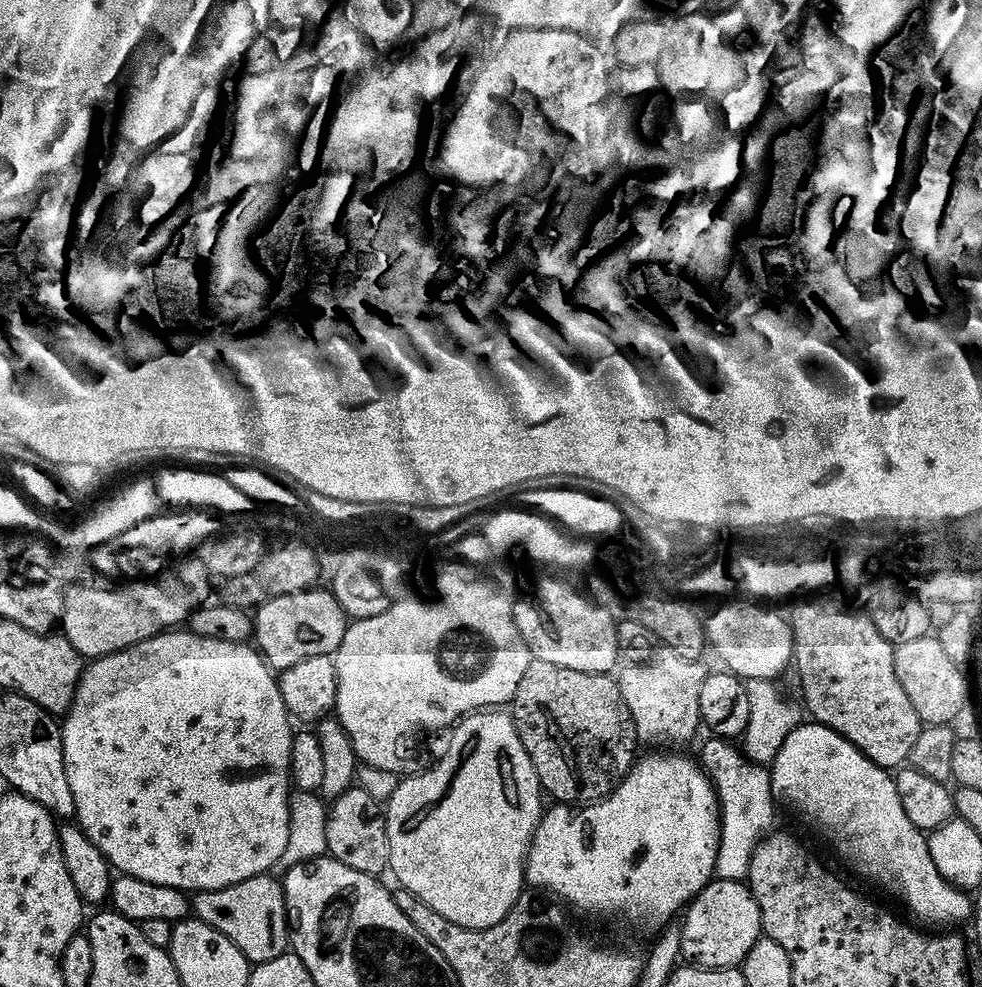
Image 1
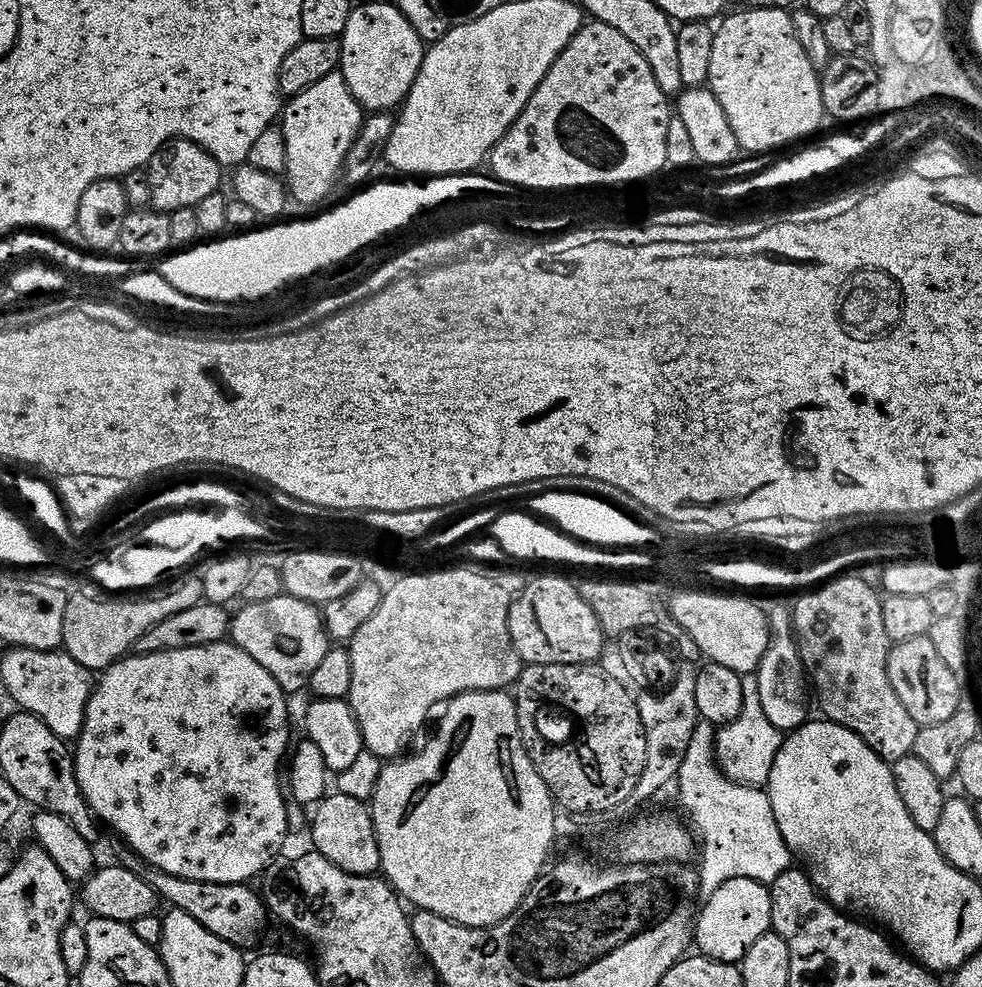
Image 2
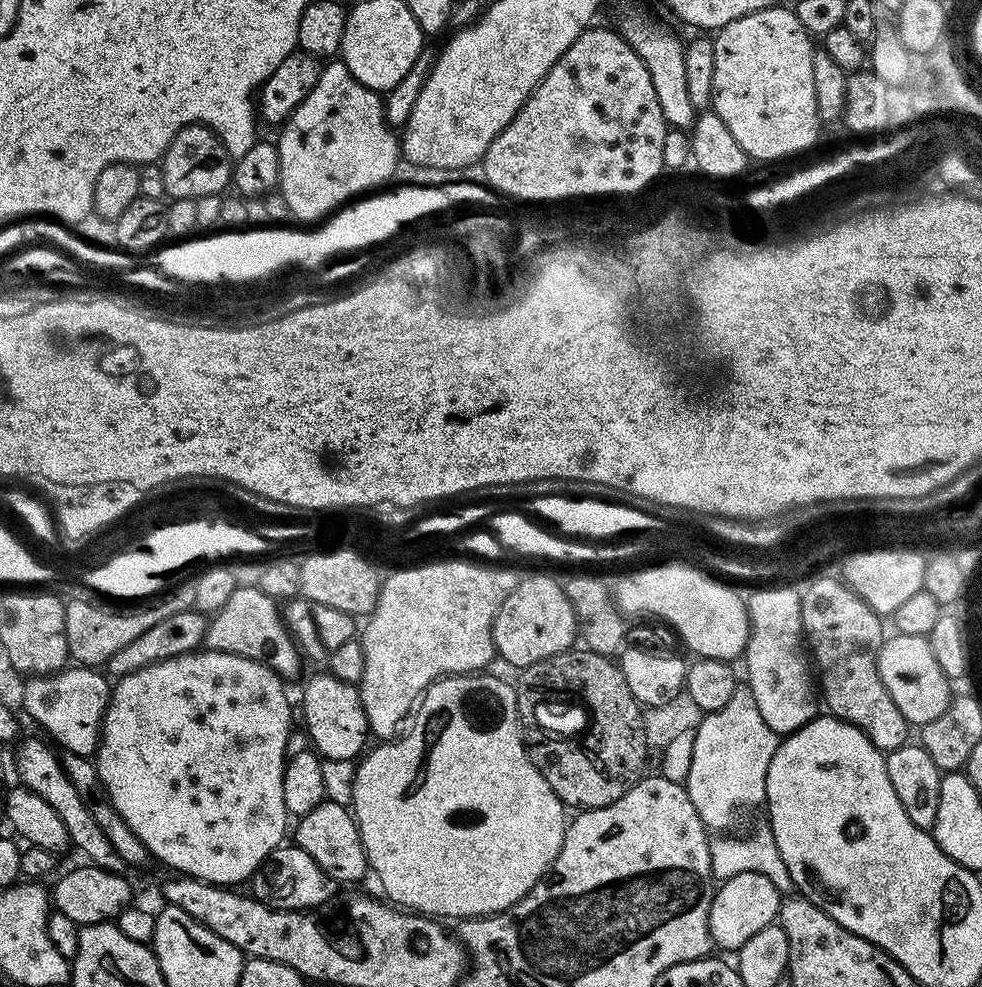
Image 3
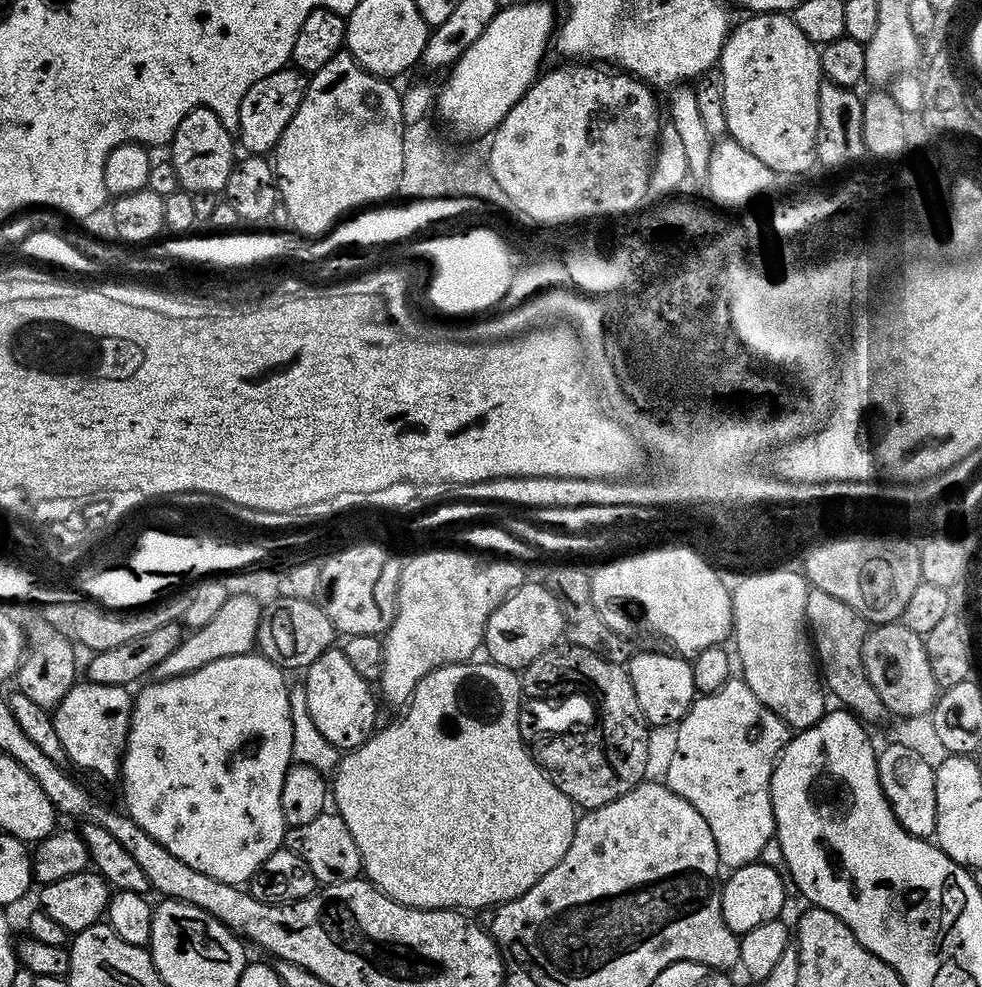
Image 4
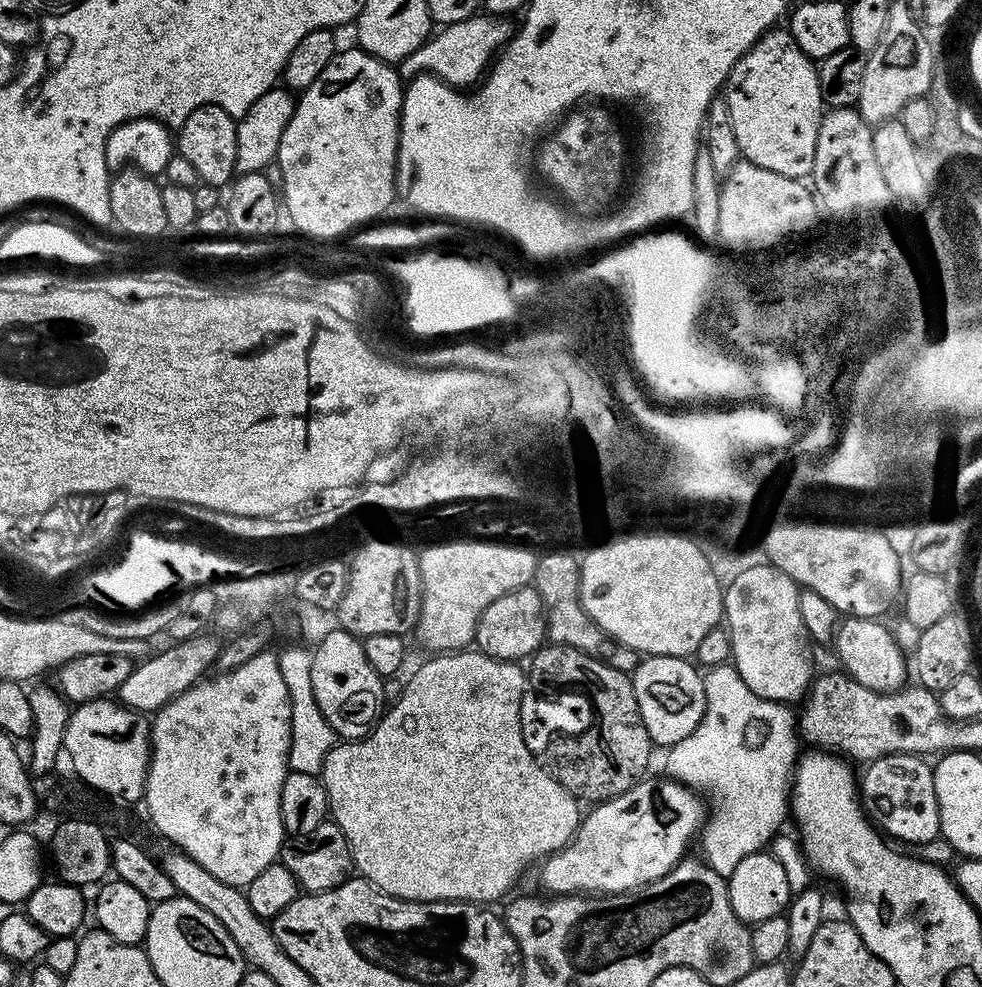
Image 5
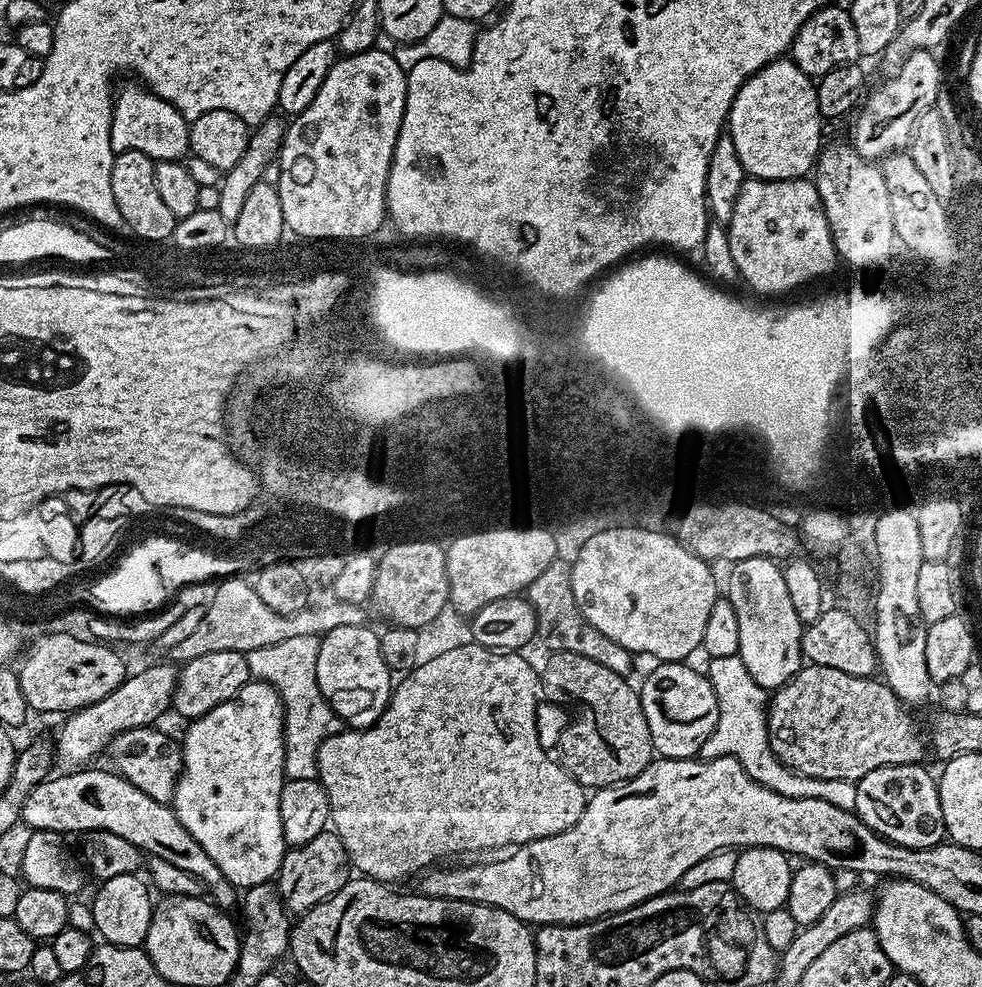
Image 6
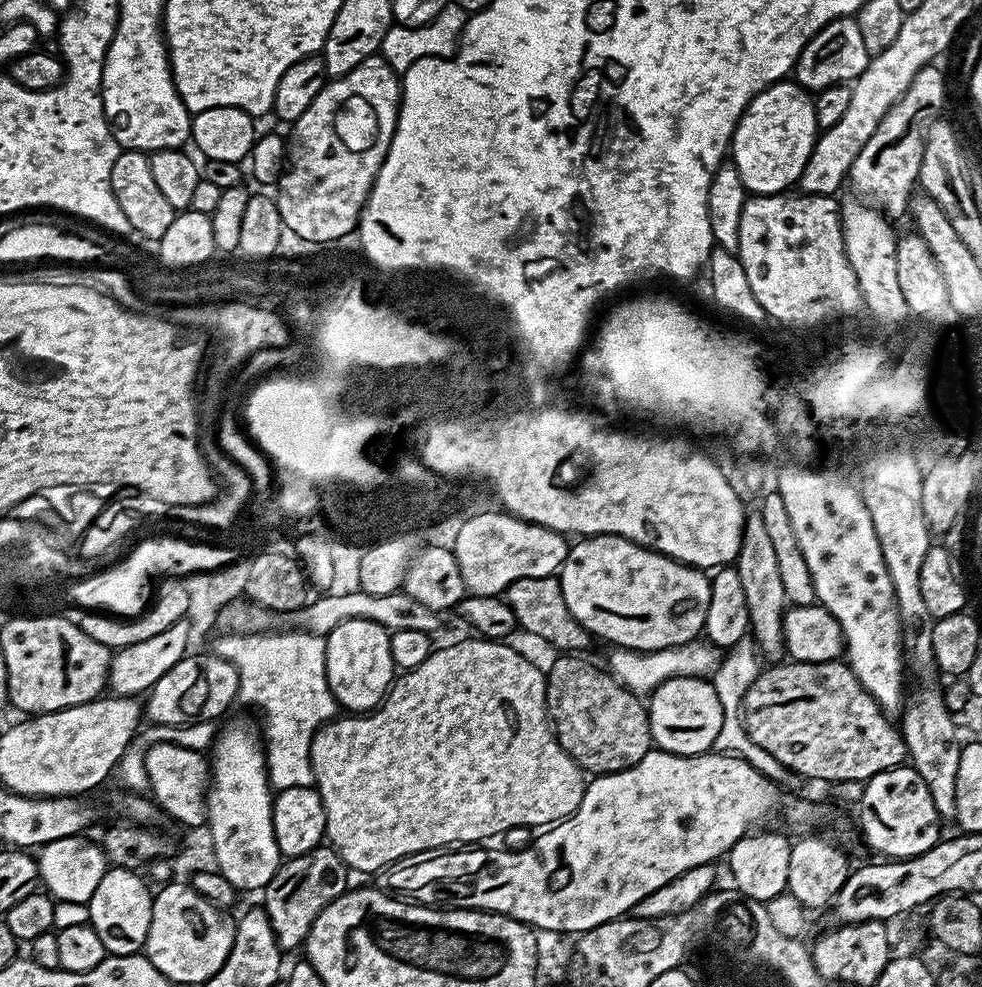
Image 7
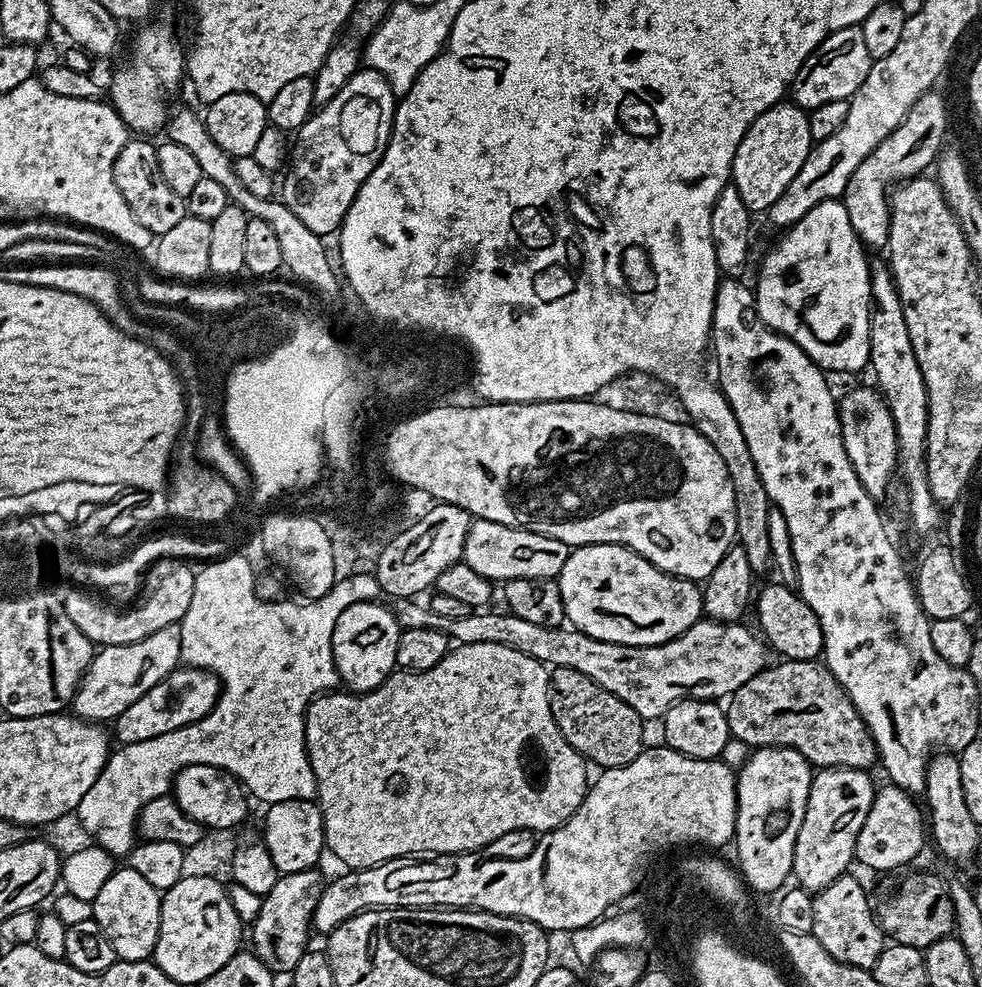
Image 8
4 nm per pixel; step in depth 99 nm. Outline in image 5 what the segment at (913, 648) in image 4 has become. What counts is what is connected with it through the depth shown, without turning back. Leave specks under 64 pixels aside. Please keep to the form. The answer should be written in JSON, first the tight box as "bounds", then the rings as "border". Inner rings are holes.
{"bounds":[834,618,910,692],"border":[[[859,618],[845,619],[837,627],[834,637],[834,649],[836,648],[836,656],[840,659],[841,665],[839,664],[839,667],[862,686],[866,686],[875,692],[899,692],[909,683],[910,664],[906,659],[906,652],[900,649],[899,642],[892,637],[891,630],[886,625],[880,623],[884,622],[876,618],[871,620],[861,620]]]}

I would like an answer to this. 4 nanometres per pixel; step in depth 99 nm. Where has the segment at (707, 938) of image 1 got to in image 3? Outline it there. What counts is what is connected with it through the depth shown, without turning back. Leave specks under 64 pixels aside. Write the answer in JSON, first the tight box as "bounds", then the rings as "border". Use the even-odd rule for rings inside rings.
{"bounds":[710,873,782,954],"border":[[[760,873],[738,874],[723,881],[715,889],[710,906],[710,934],[717,949],[725,948],[729,954],[735,953],[749,938],[754,938],[758,930],[770,926],[780,915],[782,895],[770,879]]]}

